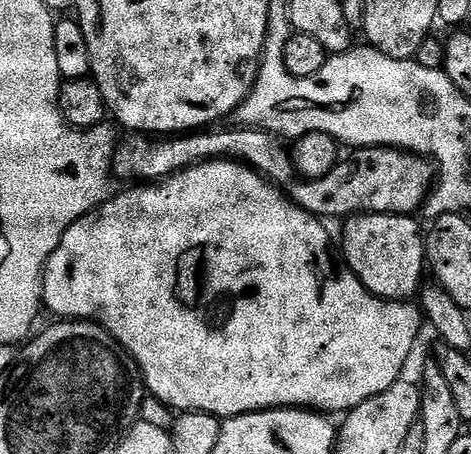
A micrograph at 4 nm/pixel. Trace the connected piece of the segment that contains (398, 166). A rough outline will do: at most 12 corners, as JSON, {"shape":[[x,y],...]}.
{"shape":[[253,127],[126,137],[117,178],[161,181],[228,159],[323,221],[413,216],[431,168],[363,147],[296,181],[289,150]]}

